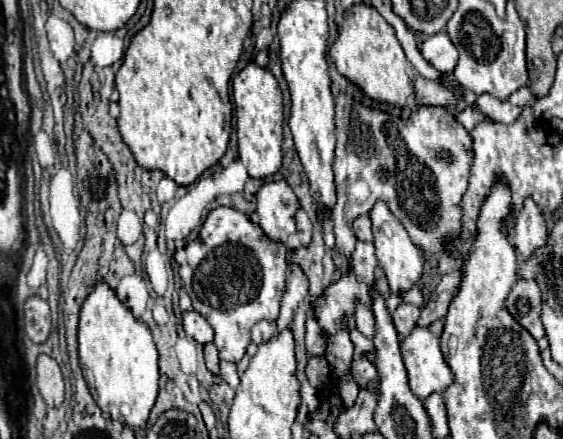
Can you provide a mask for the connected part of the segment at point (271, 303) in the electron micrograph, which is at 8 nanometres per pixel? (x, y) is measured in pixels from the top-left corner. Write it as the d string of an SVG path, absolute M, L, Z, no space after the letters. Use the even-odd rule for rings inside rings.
M230 207L212 209L198 239L176 251L174 259L182 285L192 297L194 311L212 325L216 333L214 345L222 361L236 363L244 357L250 329L256 321L276 321L286 289L286 255L288 251L282 243L268 239L254 219Z

